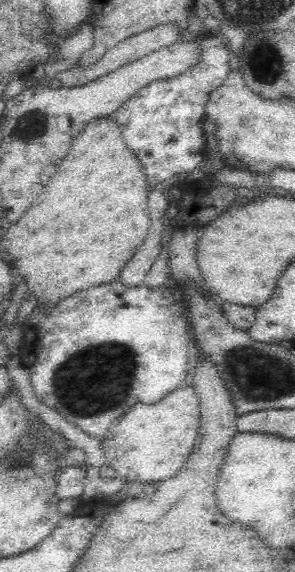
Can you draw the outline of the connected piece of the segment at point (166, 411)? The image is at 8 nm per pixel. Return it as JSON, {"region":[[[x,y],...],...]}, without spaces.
{"region":[[[187,382],[158,404],[136,404],[117,420],[101,442],[106,463],[124,483],[153,483],[176,476],[196,444],[201,423],[199,398]]]}

